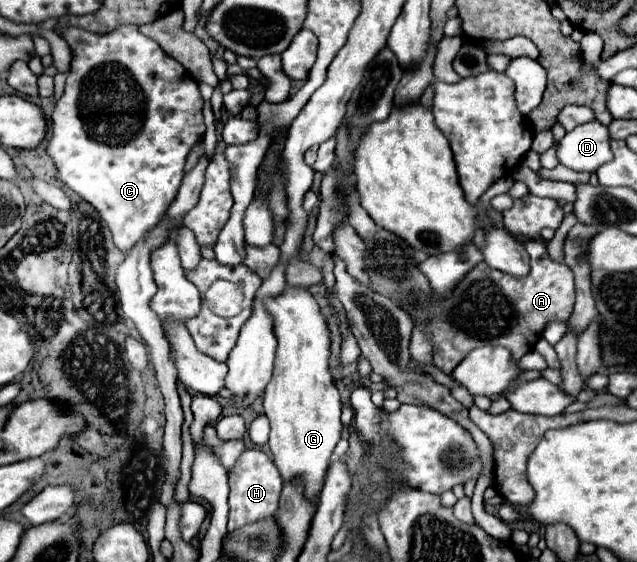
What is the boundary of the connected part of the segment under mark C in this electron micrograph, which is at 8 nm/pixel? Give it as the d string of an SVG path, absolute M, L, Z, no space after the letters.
M121 24L119 28L115 28L107 34L93 34L93 32L69 26L69 28L61 30L61 36L67 40L69 48L73 50L73 62L71 62L71 70L67 76L65 94L55 104L55 110L51 116L51 136L47 140L47 154L53 158L53 162L59 170L61 182L65 186L69 186L73 192L77 192L85 202L89 202L99 212L99 216L105 220L105 224L115 240L115 246L123 254L127 254L139 240L143 240L143 232L147 232L147 228L151 228L151 224L155 224L155 220L159 220L159 216L163 216L163 212L167 212L167 204L171 204L171 200L175 200L175 192L179 192L187 154L191 152L195 142L199 142L205 134L203 98L201 98L199 86L191 78L191 74L175 58L167 56L155 40L143 36L135 24Z

